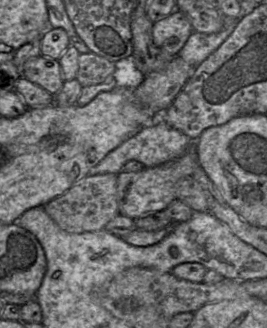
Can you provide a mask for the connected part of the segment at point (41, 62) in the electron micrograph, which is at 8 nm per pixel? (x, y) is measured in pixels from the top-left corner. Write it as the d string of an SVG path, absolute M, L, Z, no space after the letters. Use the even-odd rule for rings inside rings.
M39 55L28 60L21 70L21 77L56 95L64 84L59 61Z

